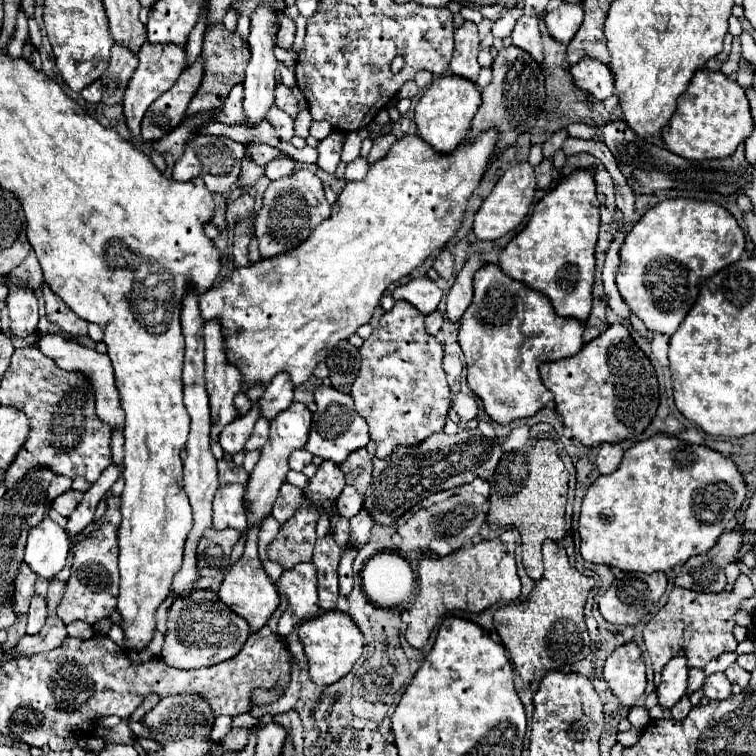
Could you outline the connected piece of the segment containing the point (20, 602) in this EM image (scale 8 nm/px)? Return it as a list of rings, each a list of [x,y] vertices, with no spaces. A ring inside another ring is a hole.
[[[22,563],[22,567],[16,573],[16,579],[14,579],[14,603],[12,603],[12,607],[14,607],[16,617],[28,613],[30,597],[34,595],[34,581],[36,581],[36,575],[32,573],[32,569],[26,563]]]

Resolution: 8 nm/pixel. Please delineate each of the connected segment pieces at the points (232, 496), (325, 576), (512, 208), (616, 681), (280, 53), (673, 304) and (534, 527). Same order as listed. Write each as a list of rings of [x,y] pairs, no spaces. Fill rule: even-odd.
[[[229,484],[219,487],[214,495],[213,509],[213,528],[236,529],[244,531],[246,529],[246,517],[244,517],[243,497],[245,487],[242,484]]]
[[[332,535],[318,539],[314,547],[312,565],[318,579],[318,599],[324,611],[336,609],[338,601],[338,563],[342,557],[342,547],[336,545]]]
[[[530,163],[512,165],[500,177],[500,181],[492,189],[492,193],[484,199],[478,213],[474,215],[474,233],[476,233],[476,237],[482,239],[482,241],[494,241],[494,239],[504,237],[512,229],[516,229],[524,221],[524,217],[528,215],[530,205],[534,201],[534,193],[536,193],[536,177],[534,177],[532,165]]]
[[[636,641],[618,647],[604,663],[604,679],[622,705],[638,703],[646,689],[646,667]]]
[[[276,47],[276,59],[278,59],[280,63],[284,63],[288,69],[294,71],[294,63],[296,63],[296,53],[294,53],[294,51],[284,51],[284,49]]]
[[[666,199],[652,209],[632,227],[626,235],[626,241],[620,251],[620,267],[616,273],[616,285],[630,307],[630,311],[644,321],[648,331],[672,335],[680,323],[684,321],[686,313],[694,305],[700,283],[720,269],[736,263],[744,253],[744,233],[738,227],[736,219],[716,203],[696,201],[696,199]]]
[[[530,439],[522,449],[504,453],[490,481],[490,513],[488,523],[510,525],[522,535],[522,561],[530,579],[538,581],[544,573],[542,567],[542,543],[546,539],[560,541],[566,535],[566,491],[568,469],[556,453],[552,439]]]

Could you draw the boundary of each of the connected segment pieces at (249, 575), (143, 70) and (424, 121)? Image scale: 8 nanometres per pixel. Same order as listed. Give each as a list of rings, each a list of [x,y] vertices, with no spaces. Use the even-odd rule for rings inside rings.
[[[258,527],[256,531],[248,531],[248,539],[246,539],[246,549],[244,549],[244,555],[240,557],[238,563],[234,563],[234,567],[228,569],[222,585],[220,585],[220,591],[218,591],[218,597],[234,611],[238,613],[240,617],[244,617],[250,625],[252,631],[258,631],[262,629],[270,615],[276,611],[276,607],[280,605],[280,597],[278,597],[278,591],[274,587],[274,583],[270,581],[270,577],[266,575],[264,571],[264,565],[258,557]]]
[[[144,43],[140,53],[138,53],[138,69],[134,71],[126,95],[124,95],[124,115],[126,115],[126,123],[132,135],[140,133],[140,123],[142,117],[146,113],[146,109],[150,107],[152,101],[156,101],[164,91],[168,91],[176,79],[180,77],[180,73],[188,67],[188,59],[186,59],[186,45],[154,45],[154,43]]]
[[[442,75],[432,81],[426,93],[420,97],[414,109],[414,121],[418,127],[418,135],[438,153],[450,155],[464,143],[468,137],[472,119],[480,107],[480,91],[468,79],[460,79],[458,75]]]

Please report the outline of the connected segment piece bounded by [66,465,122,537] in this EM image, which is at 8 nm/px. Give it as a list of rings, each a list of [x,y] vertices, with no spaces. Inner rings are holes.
[[[110,465],[108,469],[104,469],[104,475],[100,475],[100,479],[92,485],[92,489],[84,493],[82,503],[80,503],[80,505],[76,507],[76,511],[68,517],[68,525],[66,525],[68,537],[76,537],[78,533],[82,533],[82,531],[92,523],[92,517],[94,517],[94,511],[96,511],[98,501],[104,497],[104,493],[114,485],[114,481],[116,481],[120,475],[122,475],[122,467]]]

